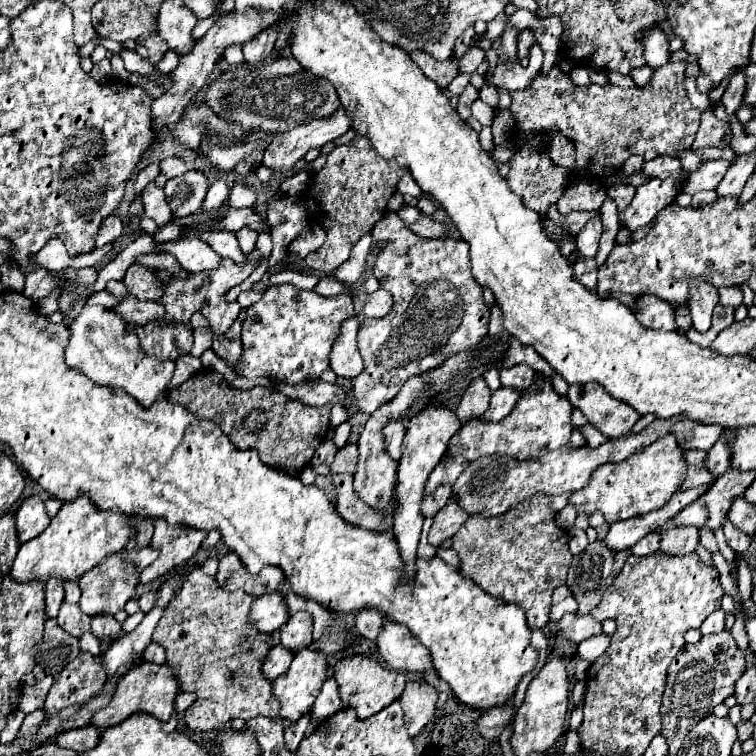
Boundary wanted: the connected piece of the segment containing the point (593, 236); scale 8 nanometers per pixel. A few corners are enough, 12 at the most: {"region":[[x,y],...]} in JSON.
{"region":[[596,215],[576,235],[582,257],[594,257],[602,235]]}

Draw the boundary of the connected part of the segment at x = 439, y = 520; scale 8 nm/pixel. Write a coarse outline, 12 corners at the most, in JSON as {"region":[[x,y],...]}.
{"region":[[450,497],[434,515],[428,533],[430,545],[438,547],[454,537],[468,513]]}

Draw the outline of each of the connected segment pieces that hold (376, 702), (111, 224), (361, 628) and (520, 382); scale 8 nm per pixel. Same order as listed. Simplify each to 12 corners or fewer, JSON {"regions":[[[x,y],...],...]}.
{"regions":[[[368,657],[342,659],[334,679],[344,707],[366,719],[406,685]],[[116,215],[102,221],[98,247],[114,241],[122,233],[122,221]],[[376,611],[356,615],[356,629],[376,641],[384,627],[384,615]],[[530,365],[500,371],[504,387],[526,391],[536,371]]]}

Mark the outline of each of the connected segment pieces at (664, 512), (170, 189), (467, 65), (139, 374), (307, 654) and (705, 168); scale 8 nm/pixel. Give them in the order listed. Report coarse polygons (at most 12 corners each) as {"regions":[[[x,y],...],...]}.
{"regions":[[[704,487],[676,493],[668,505],[644,517],[608,525],[608,549],[630,549],[644,535],[698,499]],[[200,171],[166,181],[174,217],[200,209],[210,183]],[[470,49],[460,59],[460,73],[472,75],[482,61],[484,49]],[[102,305],[72,319],[66,361],[142,407],[168,393],[174,361],[148,355]],[[296,653],[272,683],[282,719],[298,721],[312,709],[328,679],[326,655]],[[706,161],[682,189],[690,195],[714,189],[728,161]]]}

